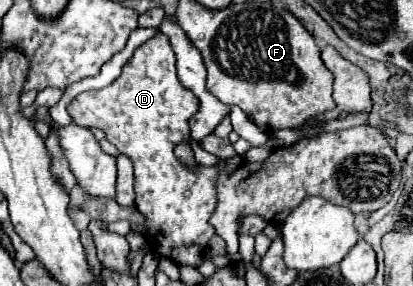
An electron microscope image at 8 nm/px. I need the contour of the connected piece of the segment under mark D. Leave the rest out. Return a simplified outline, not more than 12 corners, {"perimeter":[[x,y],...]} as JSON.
{"perimeter":[[170,40],[70,106],[130,158],[152,250],[200,266],[218,168],[188,168],[198,98]]}

